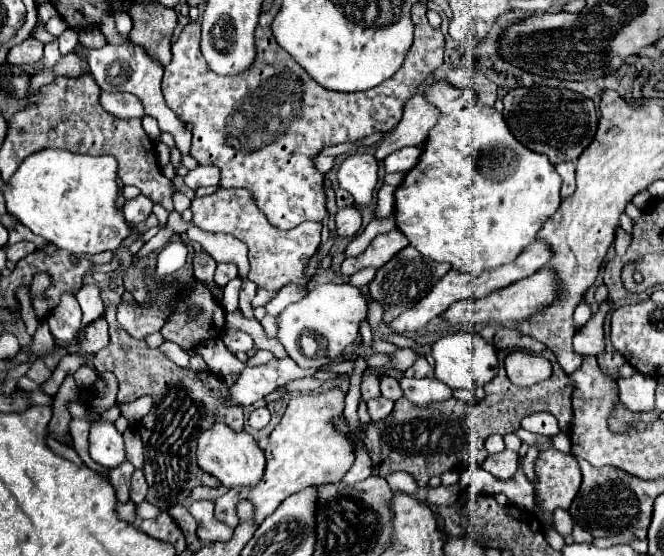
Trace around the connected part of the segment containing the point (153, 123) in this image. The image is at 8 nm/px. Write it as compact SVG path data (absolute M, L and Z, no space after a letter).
M145 115L144 118L141 119L141 121L143 129L145 130L145 132L147 132L149 138L151 138L153 142L158 143L160 140L161 132L158 127L157 121L154 118L147 115Z

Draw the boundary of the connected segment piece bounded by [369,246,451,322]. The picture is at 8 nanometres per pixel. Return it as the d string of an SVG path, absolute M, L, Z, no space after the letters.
M407 246L399 254L395 254L383 268L377 270L377 276L369 284L369 296L383 306L385 322L393 322L393 318L397 318L397 314L409 310L409 306L413 306L421 298L425 298L425 294L429 294L433 284L437 284L439 278L443 278L449 270L451 270L449 264L433 262L431 258L425 258L413 246Z

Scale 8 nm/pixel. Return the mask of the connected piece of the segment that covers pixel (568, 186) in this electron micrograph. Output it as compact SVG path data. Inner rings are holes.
M563 162L563 164L557 164L555 170L557 170L557 174L559 174L561 180L563 180L561 198L571 196L573 190L575 190L575 164L573 164L573 162Z

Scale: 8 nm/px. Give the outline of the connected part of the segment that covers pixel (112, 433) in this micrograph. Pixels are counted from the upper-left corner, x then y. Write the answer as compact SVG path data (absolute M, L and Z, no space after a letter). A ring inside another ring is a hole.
M93 422L89 432L89 454L97 464L115 468L127 460L123 434L109 422Z

